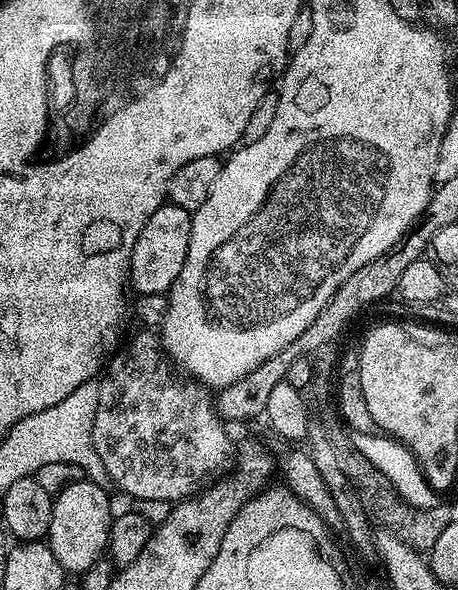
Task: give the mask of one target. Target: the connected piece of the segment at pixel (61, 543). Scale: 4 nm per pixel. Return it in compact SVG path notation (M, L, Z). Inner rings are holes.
M82 478L71 481L53 496L47 543L55 558L59 558L59 566L63 566L66 573L86 572L96 560L106 555L109 546L109 524L114 518L114 513L109 512L109 494L94 480Z

